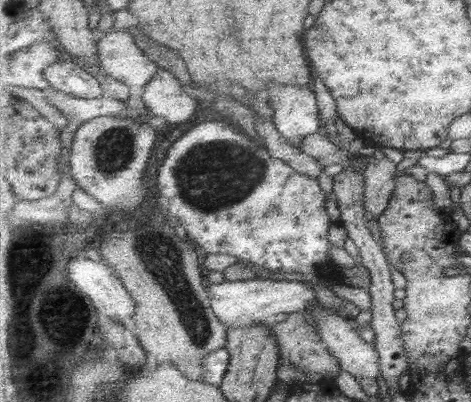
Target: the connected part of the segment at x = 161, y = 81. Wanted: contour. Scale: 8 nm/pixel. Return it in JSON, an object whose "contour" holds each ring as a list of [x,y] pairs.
{"contour":[[[160,68],[144,88],[141,99],[154,116],[161,116],[167,124],[170,122],[174,126],[188,122],[198,108],[198,102],[192,96],[184,94],[178,78],[172,72]]]}

